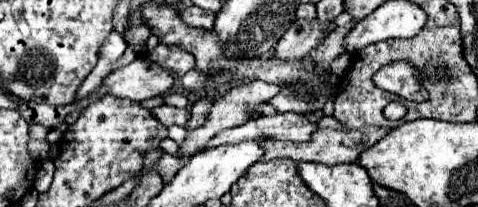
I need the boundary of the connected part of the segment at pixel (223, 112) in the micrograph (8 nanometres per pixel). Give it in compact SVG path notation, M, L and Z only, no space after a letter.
M259 80L243 82L241 86L231 88L225 96L215 100L207 122L197 130L187 132L187 140L181 146L181 154L193 156L195 152L203 150L203 144L207 140L211 140L213 134L217 134L225 128L245 124L251 118L251 112L255 112L255 108L259 104L265 104L277 92L279 92L279 88L275 84L263 84Z

